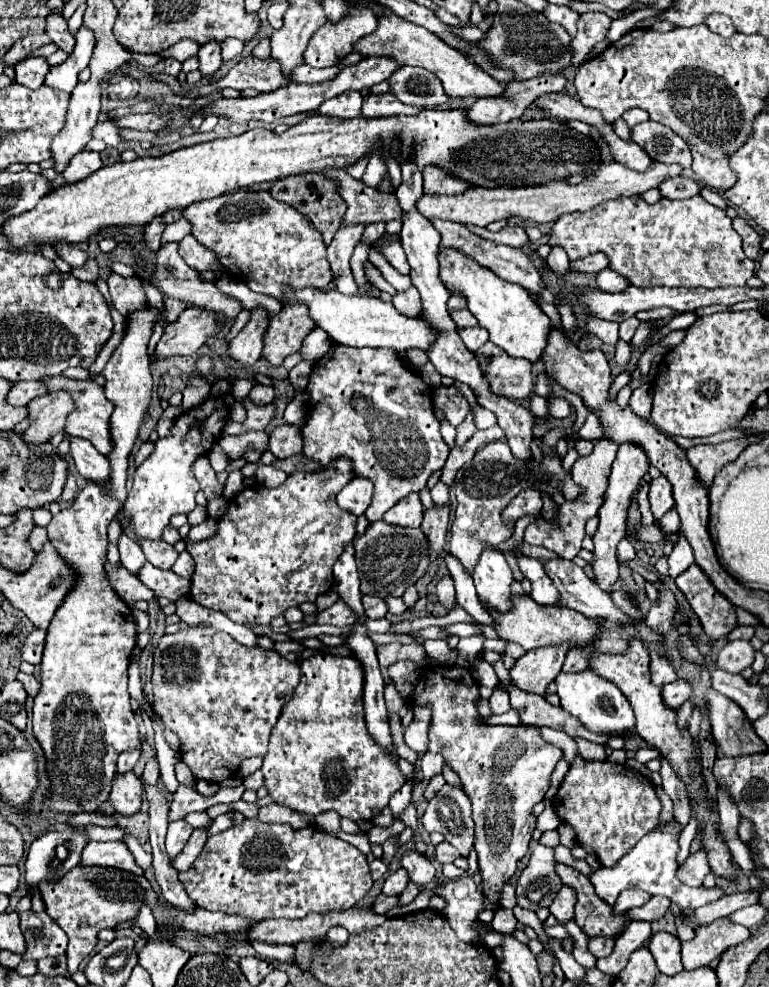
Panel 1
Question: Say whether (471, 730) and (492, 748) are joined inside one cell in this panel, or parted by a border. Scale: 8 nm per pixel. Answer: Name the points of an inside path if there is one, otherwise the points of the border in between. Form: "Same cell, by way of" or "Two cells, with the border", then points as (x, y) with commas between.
Same cell, by way of (479, 740)

